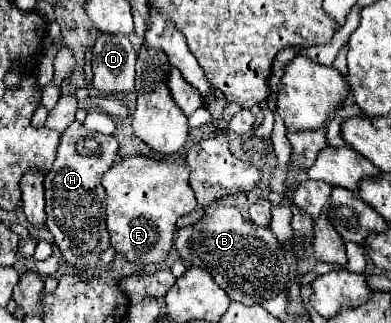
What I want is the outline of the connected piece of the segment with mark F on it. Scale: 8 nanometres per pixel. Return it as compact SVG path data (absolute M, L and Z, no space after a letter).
M128 156L116 162L102 178L106 188L106 228L110 232L110 244L118 254L128 258L130 262L142 262L144 266L152 266L154 262L162 262L170 248L174 246L174 230L176 220L192 212L196 208L196 198L188 182L190 170L186 160L154 160L148 156Z

